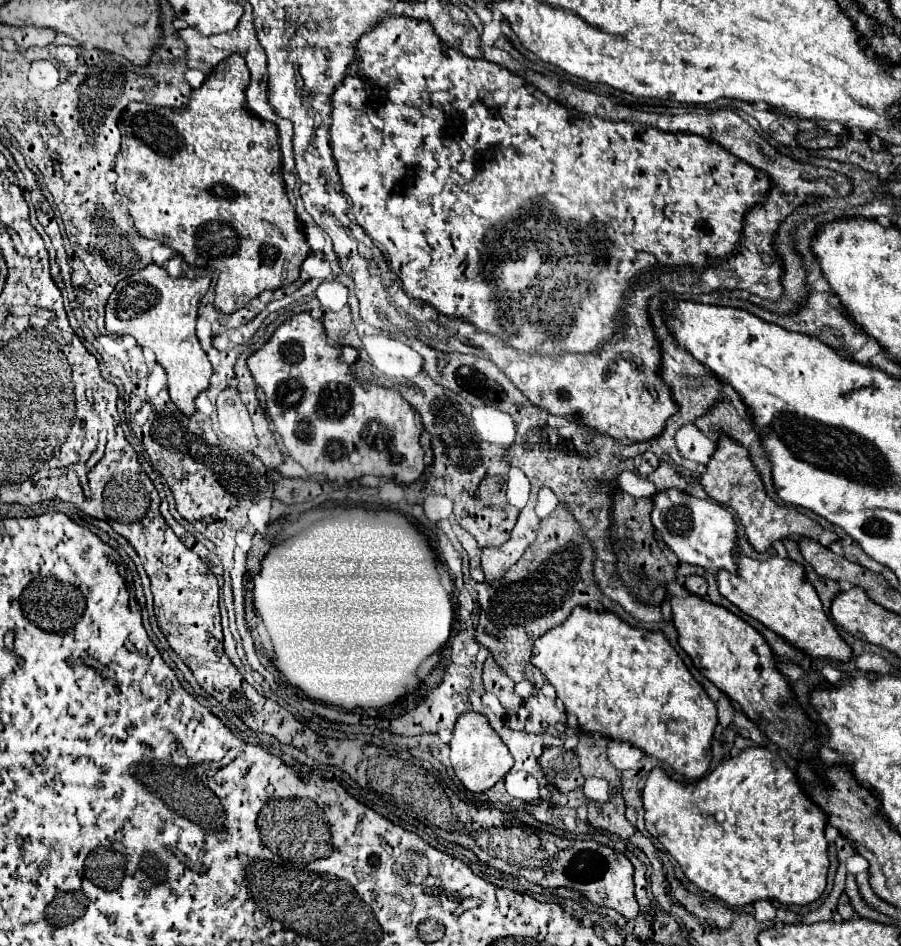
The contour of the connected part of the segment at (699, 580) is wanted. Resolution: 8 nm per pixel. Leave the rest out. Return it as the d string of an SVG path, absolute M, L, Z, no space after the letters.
M687 576L685 578L685 586L689 592L697 594L697 596L707 596L707 580L703 576Z

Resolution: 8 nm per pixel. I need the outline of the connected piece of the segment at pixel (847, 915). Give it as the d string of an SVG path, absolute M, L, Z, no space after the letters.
M845 894L839 898L839 906L837 906L837 912L839 912L839 916L841 916L843 920L851 920L851 918L855 918L853 906L849 904L849 898L847 898Z

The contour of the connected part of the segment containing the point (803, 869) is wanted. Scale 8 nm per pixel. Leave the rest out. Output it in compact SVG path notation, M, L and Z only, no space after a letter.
M747 748L735 758L723 760L709 776L697 782L675 782L661 768L647 774L643 790L645 828L679 862L685 876L699 888L733 908L757 900L807 906L821 898L827 886L829 854L825 840L825 812L801 790L795 774L779 754L765 748Z

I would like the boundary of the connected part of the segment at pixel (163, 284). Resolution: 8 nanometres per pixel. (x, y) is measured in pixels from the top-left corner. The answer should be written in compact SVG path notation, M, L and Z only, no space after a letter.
M149 264L135 276L117 284L119 290L109 296L105 306L105 328L111 334L129 334L133 336L141 348L153 350L157 362L167 372L167 392L171 402L185 416L195 412L195 398L199 392L207 390L209 378L213 374L207 354L203 352L197 336L195 336L195 320L197 306L203 294L207 292L211 280L209 278L171 278L161 266Z

